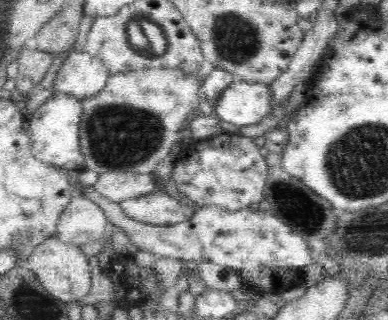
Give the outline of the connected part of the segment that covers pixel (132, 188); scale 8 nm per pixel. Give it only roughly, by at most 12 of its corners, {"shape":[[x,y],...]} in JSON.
{"shape":[[114,170],[94,188],[115,203],[158,191],[152,174]]}

